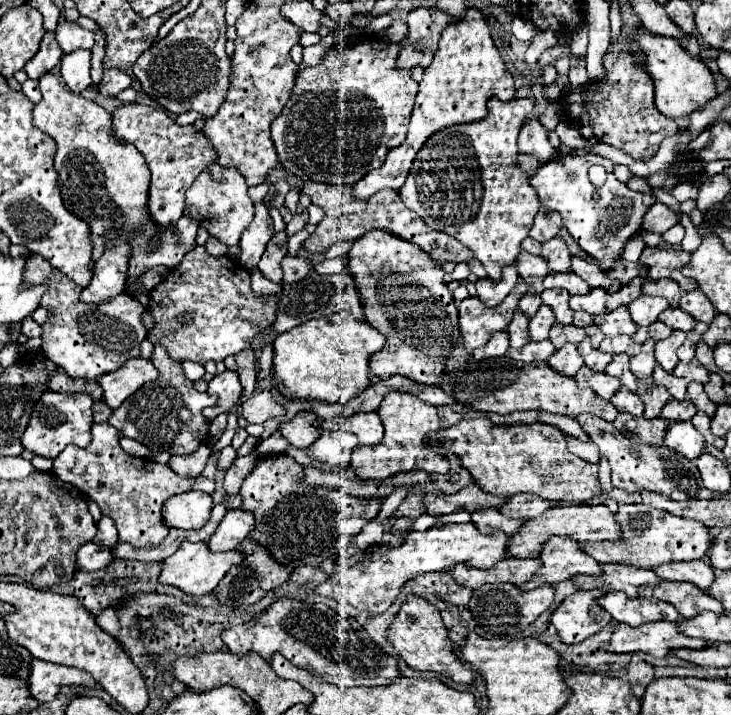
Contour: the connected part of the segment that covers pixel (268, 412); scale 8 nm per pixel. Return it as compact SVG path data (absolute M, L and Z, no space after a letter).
M270 391L254 393L248 401L242 403L242 415L248 423L264 423L276 415L284 415L284 407L276 403L270 395Z

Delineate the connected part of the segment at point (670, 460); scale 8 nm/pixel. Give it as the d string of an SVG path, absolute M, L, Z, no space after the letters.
M578 415L578 423L582 429L590 435L590 439L598 445L600 453L608 459L612 467L612 483L618 489L624 489L626 493L634 491L654 491L660 495L666 495L672 501L690 501L690 499L714 499L714 493L708 491L702 485L700 473L694 467L692 461L684 459L676 451L670 451L668 447L646 447L634 443L630 435L618 433L612 423L596 417L596 415Z

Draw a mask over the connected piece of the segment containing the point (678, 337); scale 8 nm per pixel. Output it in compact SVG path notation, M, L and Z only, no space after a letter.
M672 331L672 335L670 335L668 339L656 343L656 361L658 361L658 365L660 365L664 371L672 373L674 367L678 365L676 351L678 351L678 347L684 343L684 339L686 339L686 333L684 333L684 331Z

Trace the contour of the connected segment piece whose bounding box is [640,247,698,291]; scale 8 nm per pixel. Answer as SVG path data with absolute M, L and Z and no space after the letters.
M646 247L640 255L640 263L648 269L648 277L652 281L658 279L672 279L680 285L682 291L694 291L698 285L694 279L686 279L680 269L690 261L690 253L686 251L672 251L672 249L652 249Z

